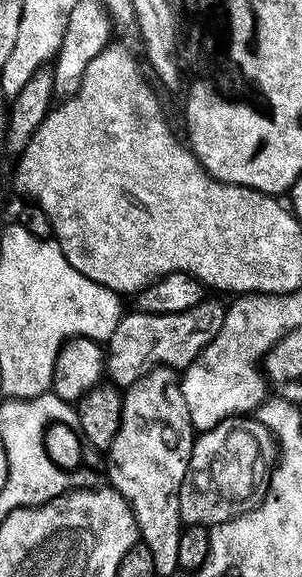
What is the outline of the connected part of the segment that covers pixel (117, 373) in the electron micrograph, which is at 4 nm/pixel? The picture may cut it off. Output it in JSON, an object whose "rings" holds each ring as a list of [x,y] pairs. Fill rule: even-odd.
{"rings":[[[211,299],[186,313],[177,315],[158,315],[140,311],[126,314],[119,322],[117,331],[107,345],[109,356],[105,375],[108,382],[120,389],[131,387],[140,378],[143,371],[141,369],[143,367],[145,369],[149,365],[148,359],[155,343],[159,339],[163,339],[163,341],[165,339],[177,339],[177,337],[173,337],[173,331],[181,331],[181,347],[187,347],[187,353],[191,355],[189,359],[198,359],[204,348],[215,339],[215,336],[224,327],[228,310],[225,303],[223,305],[221,302]],[[179,323],[181,323],[181,327],[179,327]]]}

